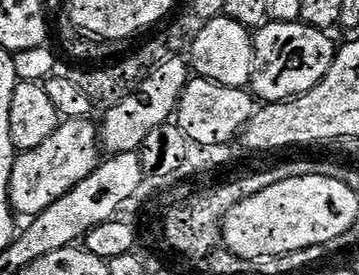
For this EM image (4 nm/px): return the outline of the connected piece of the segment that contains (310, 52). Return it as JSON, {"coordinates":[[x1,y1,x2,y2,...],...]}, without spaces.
{"coordinates":[[268,21,261,28,255,31,254,45,256,48,256,68,252,71,250,90,257,99,265,103,286,102,313,88,328,75,330,65,330,50,328,54,329,35,318,29,316,26,308,26,305,22,274,22]]}

